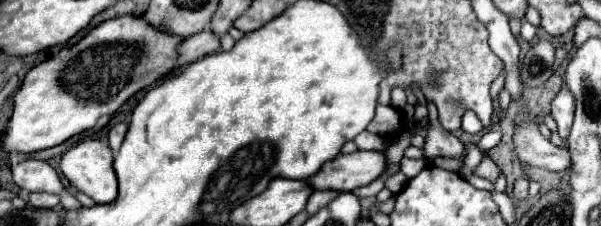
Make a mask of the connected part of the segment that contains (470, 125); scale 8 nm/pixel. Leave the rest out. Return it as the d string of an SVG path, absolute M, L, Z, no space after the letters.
M466 110L462 116L462 130L470 132L470 134L478 134L482 132L482 122L478 120L478 116L472 110Z

